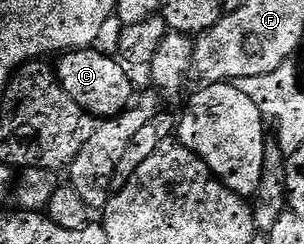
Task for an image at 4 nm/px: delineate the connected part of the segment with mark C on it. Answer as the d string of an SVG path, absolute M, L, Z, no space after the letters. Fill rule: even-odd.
M87 48L85 50L68 50L57 59L56 75L62 83L64 92L80 104L84 113L95 120L115 118L121 114L130 104L131 98L136 93L136 87L130 83L127 67L117 57L109 58L101 54L98 48Z

